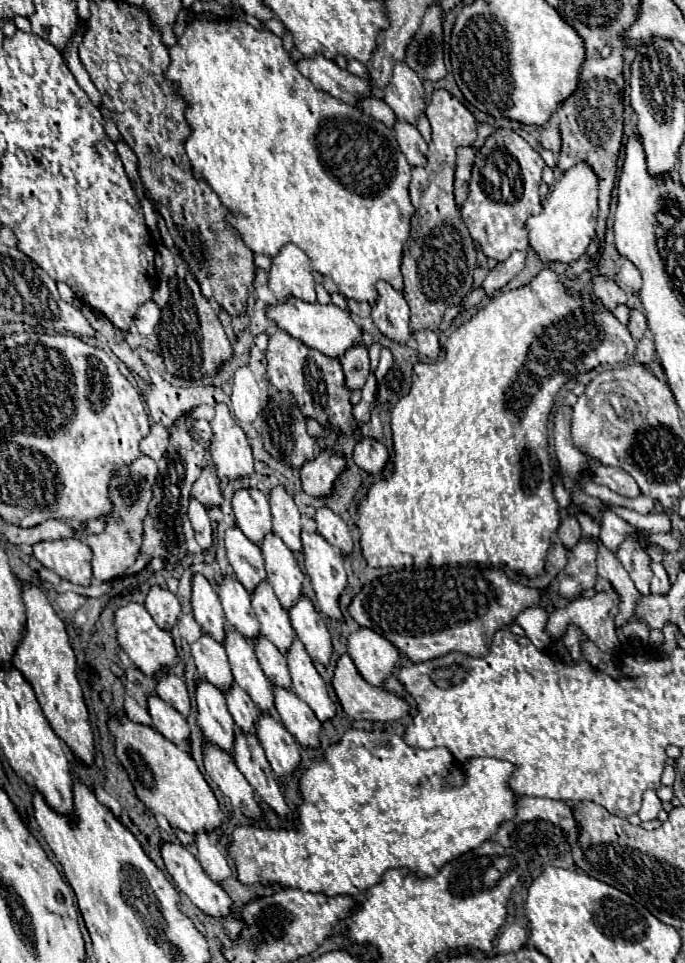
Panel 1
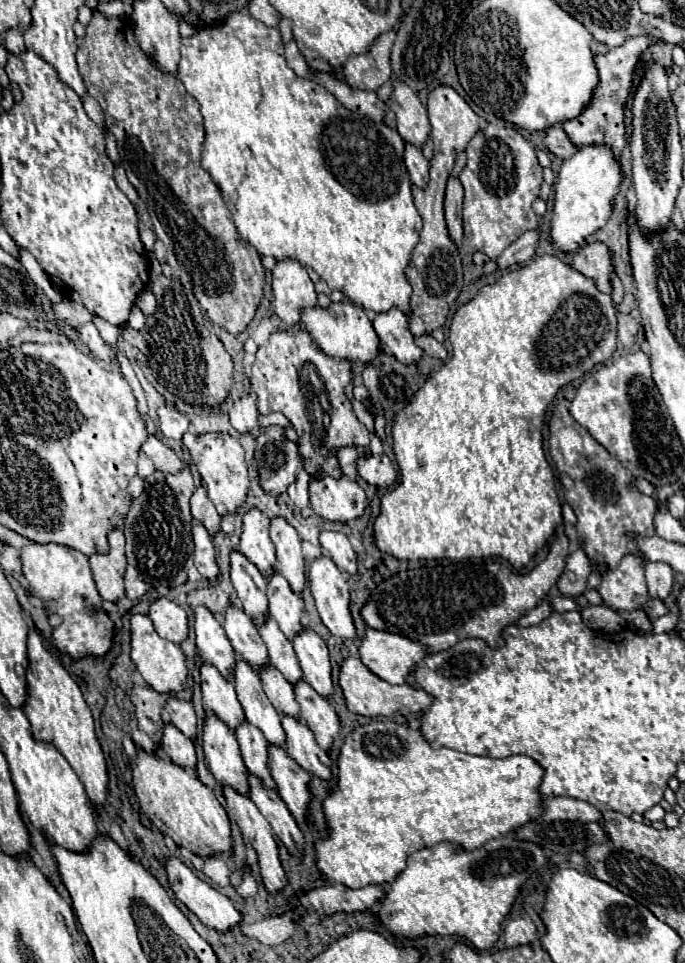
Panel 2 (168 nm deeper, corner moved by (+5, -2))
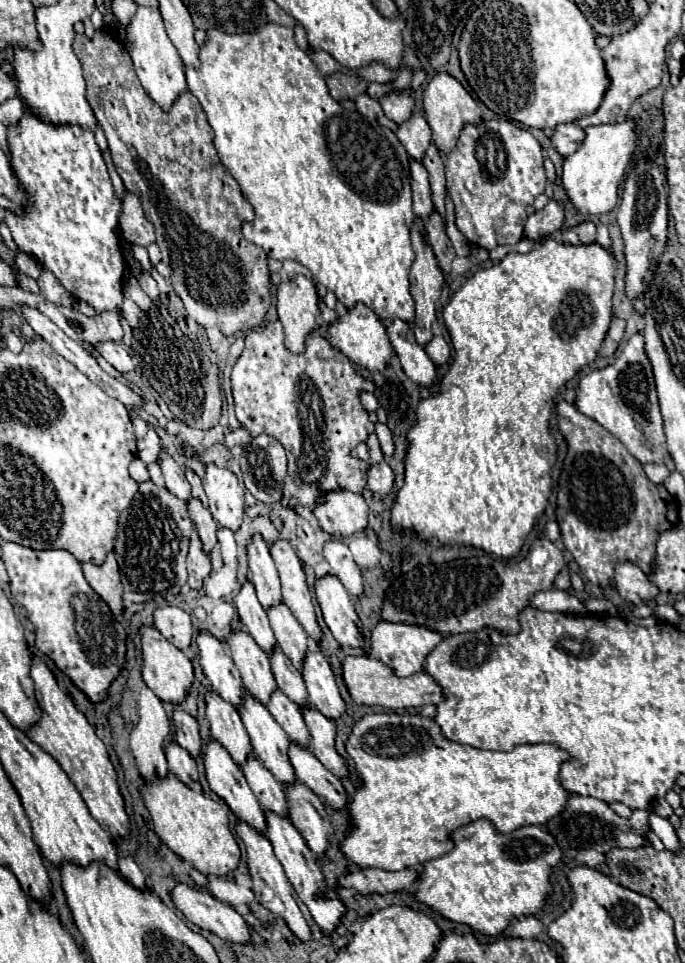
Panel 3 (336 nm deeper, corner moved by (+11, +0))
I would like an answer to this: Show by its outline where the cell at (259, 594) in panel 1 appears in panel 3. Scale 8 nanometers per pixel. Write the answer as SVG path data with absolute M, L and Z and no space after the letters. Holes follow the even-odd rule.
M274 646L272 654L270 654L270 664L272 664L272 674L276 678L278 688L296 704L306 706L308 704L308 694L306 694L306 686L302 680L302 674L292 666L290 658L278 648Z

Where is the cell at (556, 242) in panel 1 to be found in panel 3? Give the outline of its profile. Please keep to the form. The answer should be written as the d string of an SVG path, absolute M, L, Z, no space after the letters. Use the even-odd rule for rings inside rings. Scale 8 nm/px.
M624 120L622 124L600 124L586 128L584 142L574 154L564 158L562 166L562 186L578 214L600 216L612 212L618 202L618 188L624 180L624 172L632 160L634 146L636 124L630 120Z

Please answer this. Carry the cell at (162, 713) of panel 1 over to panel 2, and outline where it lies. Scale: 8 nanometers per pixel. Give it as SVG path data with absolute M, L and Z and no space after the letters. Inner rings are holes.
M174 724L164 726L164 736L162 736L162 750L172 758L174 764L182 768L196 768L196 752L194 752L194 742L184 736Z

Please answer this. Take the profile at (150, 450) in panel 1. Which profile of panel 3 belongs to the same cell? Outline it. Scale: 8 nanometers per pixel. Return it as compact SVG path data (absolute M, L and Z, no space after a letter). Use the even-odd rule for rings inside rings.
M160 450L158 454L158 466L162 468L162 474L164 474L164 480L166 480L166 488L180 496L182 500L188 500L190 498L190 484L184 476L184 470L174 462L174 458L166 452L166 450Z

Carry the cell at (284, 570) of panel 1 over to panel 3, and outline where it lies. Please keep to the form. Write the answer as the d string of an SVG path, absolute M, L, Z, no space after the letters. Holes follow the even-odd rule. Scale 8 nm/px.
M284 602L270 606L266 612L268 612L268 620L270 620L270 626L274 630L280 650L300 670L302 660L306 656L306 642L308 642L304 628L300 626L300 622L294 618L294 614L290 612L290 608Z

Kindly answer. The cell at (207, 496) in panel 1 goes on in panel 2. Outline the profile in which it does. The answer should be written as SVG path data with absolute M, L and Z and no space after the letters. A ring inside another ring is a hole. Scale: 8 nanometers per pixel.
M204 486L196 488L190 504L192 504L192 516L198 522L202 522L202 526L208 530L210 536L214 536L220 530L220 514L216 512L214 504L206 496L206 488Z

